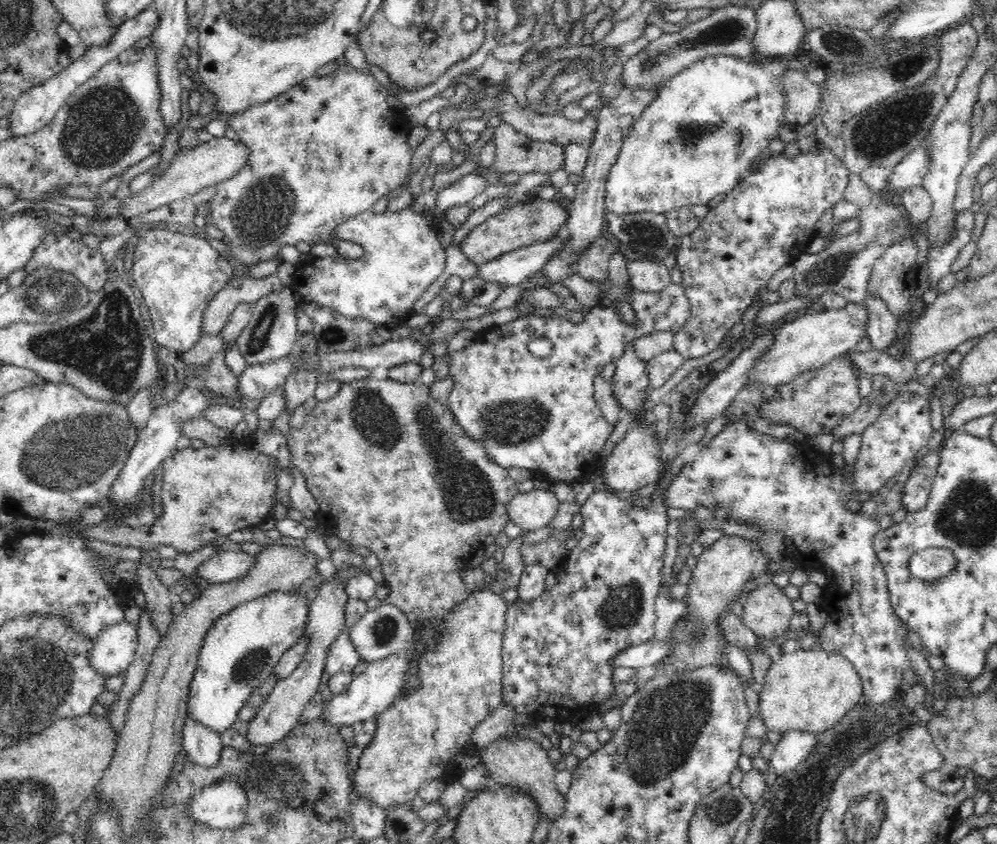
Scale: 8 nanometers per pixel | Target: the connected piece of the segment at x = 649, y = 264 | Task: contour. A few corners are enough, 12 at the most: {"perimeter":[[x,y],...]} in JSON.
{"perimeter":[[663,261],[628,263],[634,291],[661,291],[671,282]]}

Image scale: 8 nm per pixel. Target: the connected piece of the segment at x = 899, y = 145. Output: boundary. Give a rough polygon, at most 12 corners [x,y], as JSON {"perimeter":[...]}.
{"perimeter":[[940,35],[937,71],[846,121],[843,161],[860,175],[921,148],[980,36]]}

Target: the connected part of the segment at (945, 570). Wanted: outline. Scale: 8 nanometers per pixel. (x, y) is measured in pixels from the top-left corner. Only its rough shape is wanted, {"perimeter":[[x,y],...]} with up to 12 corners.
{"perimeter":[[950,549],[917,552],[909,570],[922,581],[943,580],[958,567]]}

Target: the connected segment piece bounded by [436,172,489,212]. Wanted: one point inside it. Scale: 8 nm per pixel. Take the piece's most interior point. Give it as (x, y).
(463, 190)

